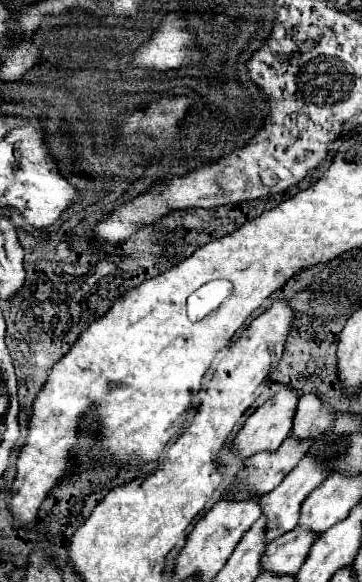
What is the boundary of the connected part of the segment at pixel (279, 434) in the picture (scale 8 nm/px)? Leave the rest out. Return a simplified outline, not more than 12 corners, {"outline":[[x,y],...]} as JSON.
{"outline":[[278,391],[232,441],[250,457],[276,451],[290,435],[298,393]]}

